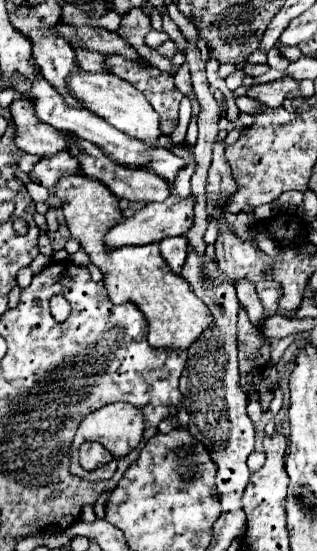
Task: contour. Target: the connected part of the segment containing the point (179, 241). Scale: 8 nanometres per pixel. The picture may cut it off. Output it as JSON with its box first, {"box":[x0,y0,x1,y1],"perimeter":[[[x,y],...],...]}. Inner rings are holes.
{"box":[158,236,188,274],"perimeter":[[[176,236],[176,238],[162,240],[158,246],[160,246],[162,258],[164,258],[166,264],[170,266],[170,270],[172,270],[174,274],[180,274],[182,264],[186,262],[186,254],[188,254],[188,240],[182,238],[182,236]]]}

